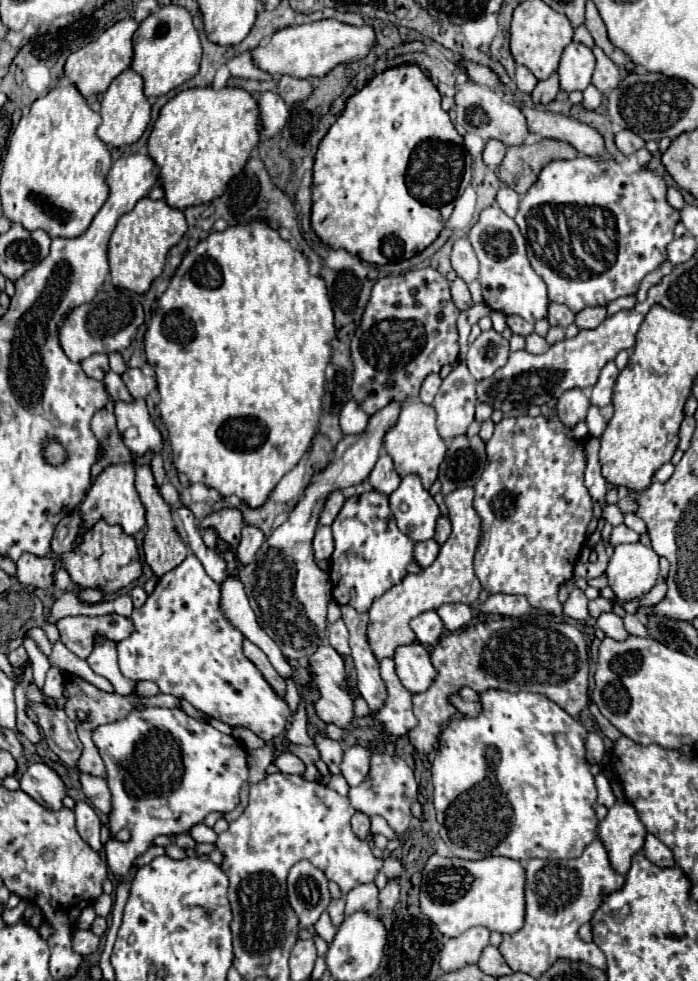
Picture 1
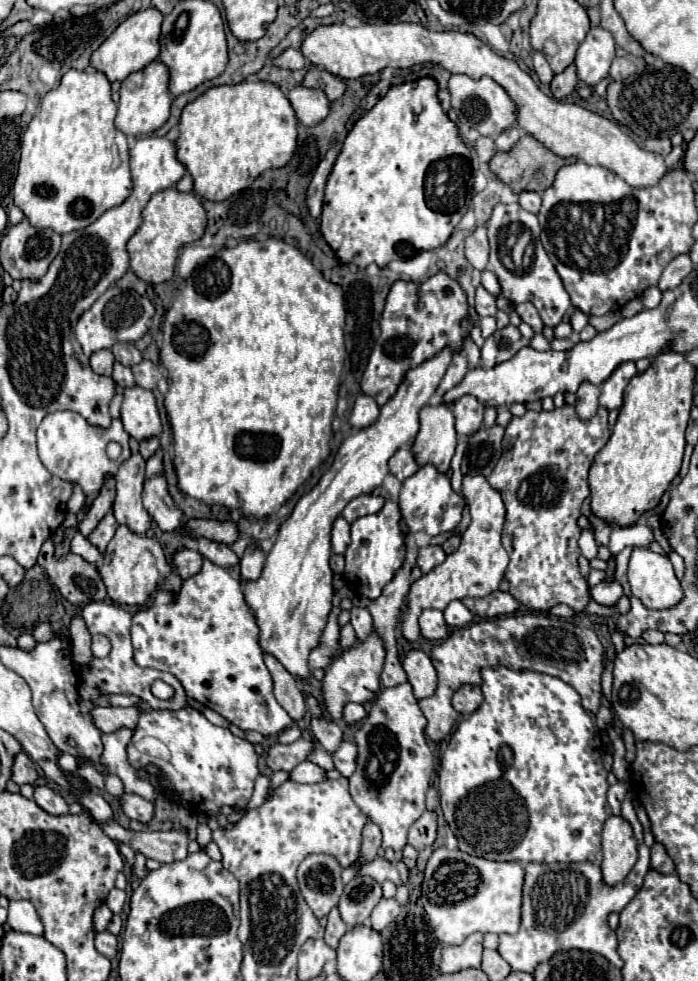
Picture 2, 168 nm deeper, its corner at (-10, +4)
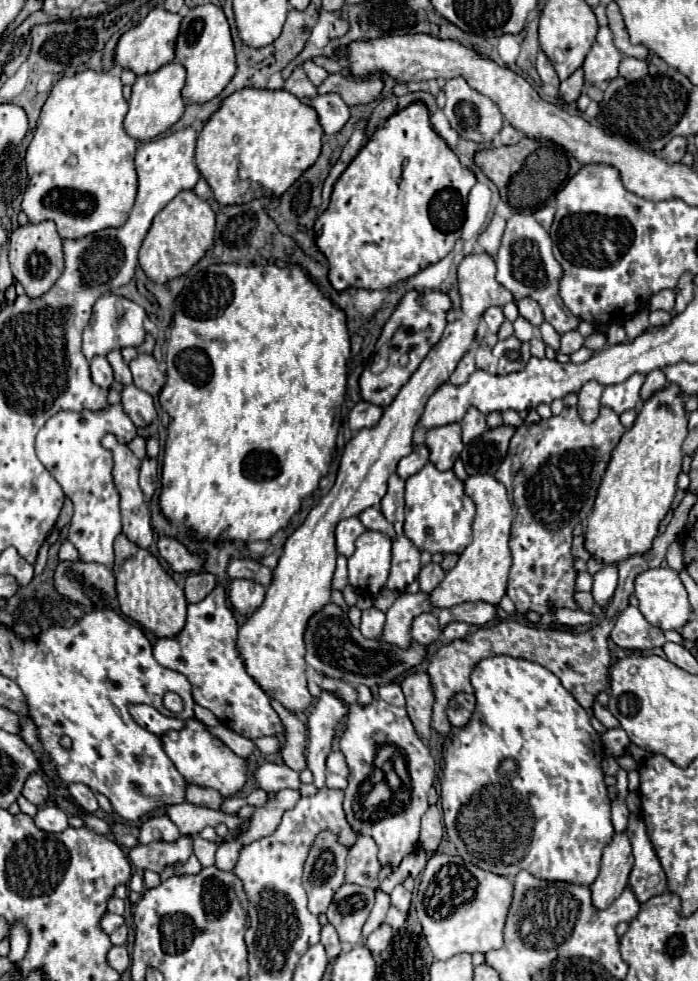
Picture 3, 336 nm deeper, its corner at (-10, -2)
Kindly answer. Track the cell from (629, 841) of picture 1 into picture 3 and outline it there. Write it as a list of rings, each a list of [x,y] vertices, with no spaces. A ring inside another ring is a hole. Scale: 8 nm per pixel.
[[[619,832],[613,836],[611,844],[607,844],[607,848],[603,850],[599,876],[591,884],[595,908],[607,908],[621,896],[621,892],[629,882],[631,864],[633,864],[633,852],[629,836],[627,832]]]

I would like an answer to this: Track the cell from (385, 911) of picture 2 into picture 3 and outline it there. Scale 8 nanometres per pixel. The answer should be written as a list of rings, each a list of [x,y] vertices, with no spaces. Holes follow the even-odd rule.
[[[381,924],[375,932],[369,934],[365,946],[371,948],[373,954],[379,954],[379,952],[383,952],[383,950],[391,944],[391,938],[393,938],[393,930],[391,930],[391,926],[389,926],[389,924]]]

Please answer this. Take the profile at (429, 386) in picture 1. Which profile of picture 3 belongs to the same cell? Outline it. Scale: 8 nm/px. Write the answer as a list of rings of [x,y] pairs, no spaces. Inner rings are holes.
[[[475,346],[473,348],[469,348],[469,352],[461,358],[461,362],[457,364],[457,368],[455,368],[455,372],[451,374],[451,384],[455,384],[455,386],[459,386],[459,384],[465,384],[467,382],[467,378],[477,370],[477,366],[475,366]]]

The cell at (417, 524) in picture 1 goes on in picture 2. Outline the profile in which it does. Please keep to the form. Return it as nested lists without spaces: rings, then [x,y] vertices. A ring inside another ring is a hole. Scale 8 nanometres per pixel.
[[[431,464],[421,466],[411,478],[407,478],[403,482],[401,496],[399,496],[399,508],[409,530],[425,532],[427,536],[439,536],[455,530],[455,526],[461,522],[465,502],[467,500],[451,488],[451,480],[439,470],[435,470],[435,466]]]

